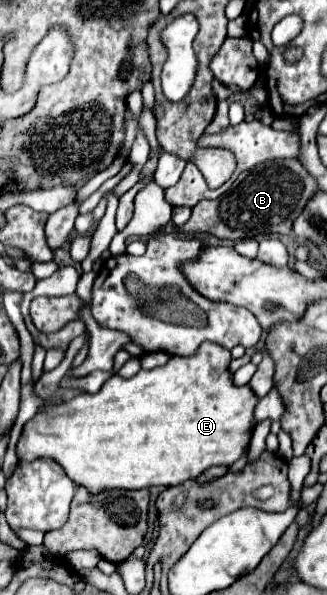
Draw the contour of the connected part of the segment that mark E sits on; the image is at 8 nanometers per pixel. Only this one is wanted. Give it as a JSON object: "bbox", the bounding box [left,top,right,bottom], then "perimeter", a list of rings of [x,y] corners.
{"bbox":[17,343,259,493],"perimeter":[[[203,343],[199,347],[199,353],[193,357],[171,357],[167,365],[163,367],[155,367],[151,371],[139,371],[135,377],[131,379],[123,379],[119,375],[113,375],[99,393],[81,393],[71,401],[65,401],[61,405],[55,407],[47,407],[43,413],[37,413],[23,429],[19,445],[17,445],[17,455],[19,459],[25,461],[33,461],[39,457],[51,457],[55,459],[65,473],[75,481],[75,485],[83,485],[87,487],[91,493],[99,493],[103,489],[143,489],[143,487],[153,487],[153,485],[163,485],[163,487],[171,487],[171,485],[179,485],[187,479],[195,479],[197,475],[201,475],[207,467],[211,465],[231,465],[237,459],[241,459],[245,455],[245,449],[251,443],[251,433],[257,425],[253,411],[255,405],[259,403],[259,397],[251,391],[249,385],[241,385],[237,387],[233,383],[233,373],[229,371],[229,361],[231,361],[231,353],[215,343]]]}

